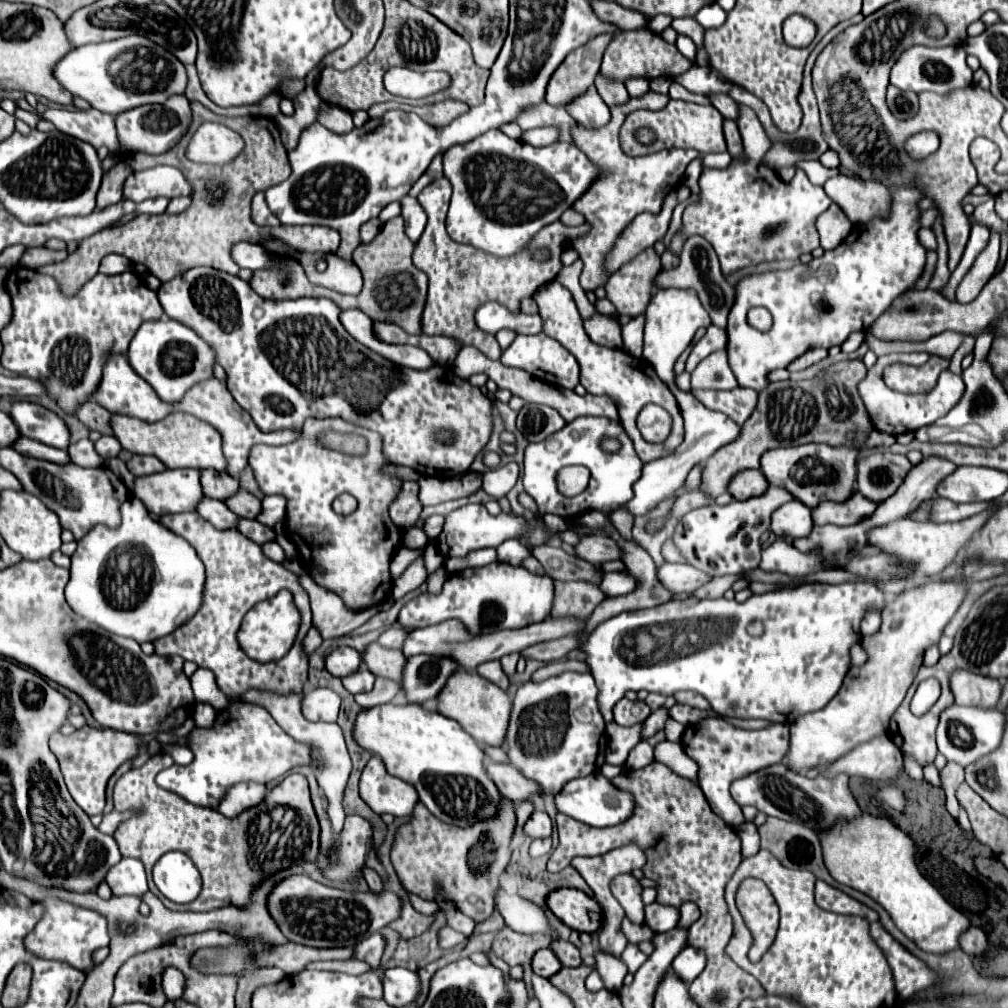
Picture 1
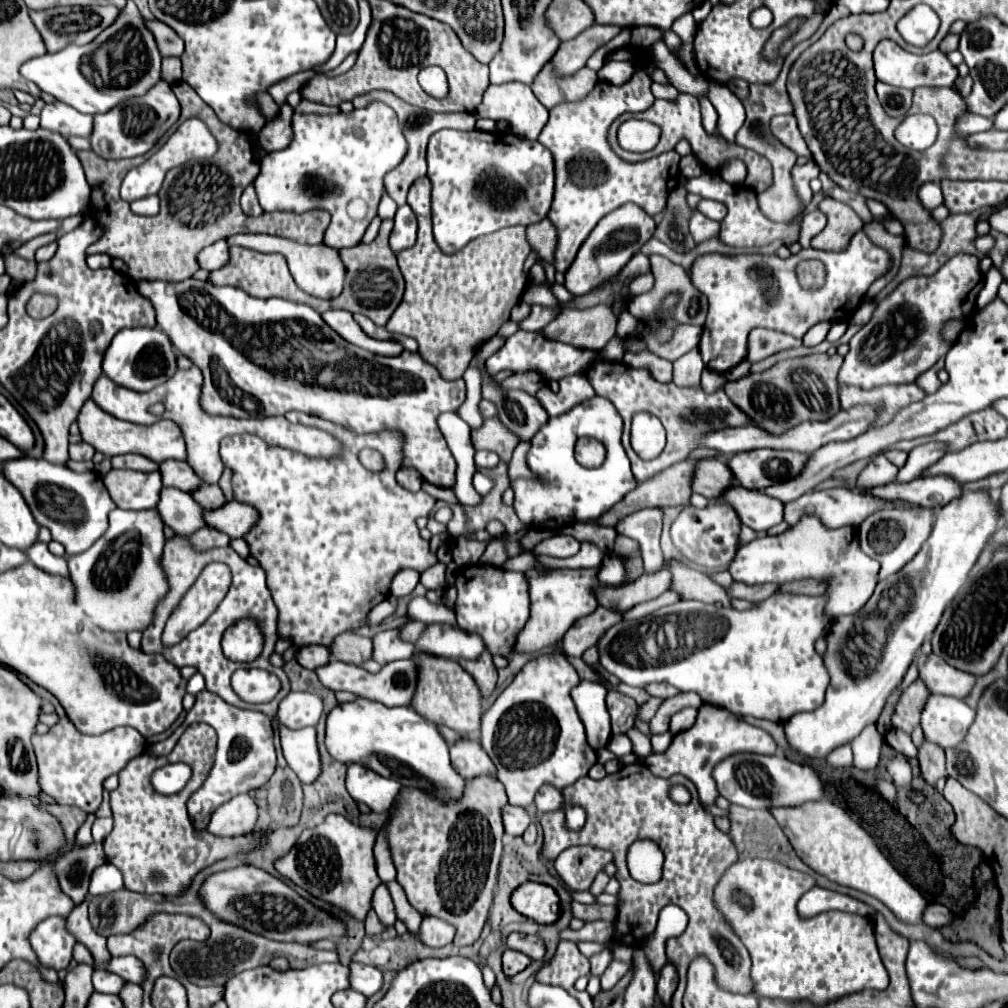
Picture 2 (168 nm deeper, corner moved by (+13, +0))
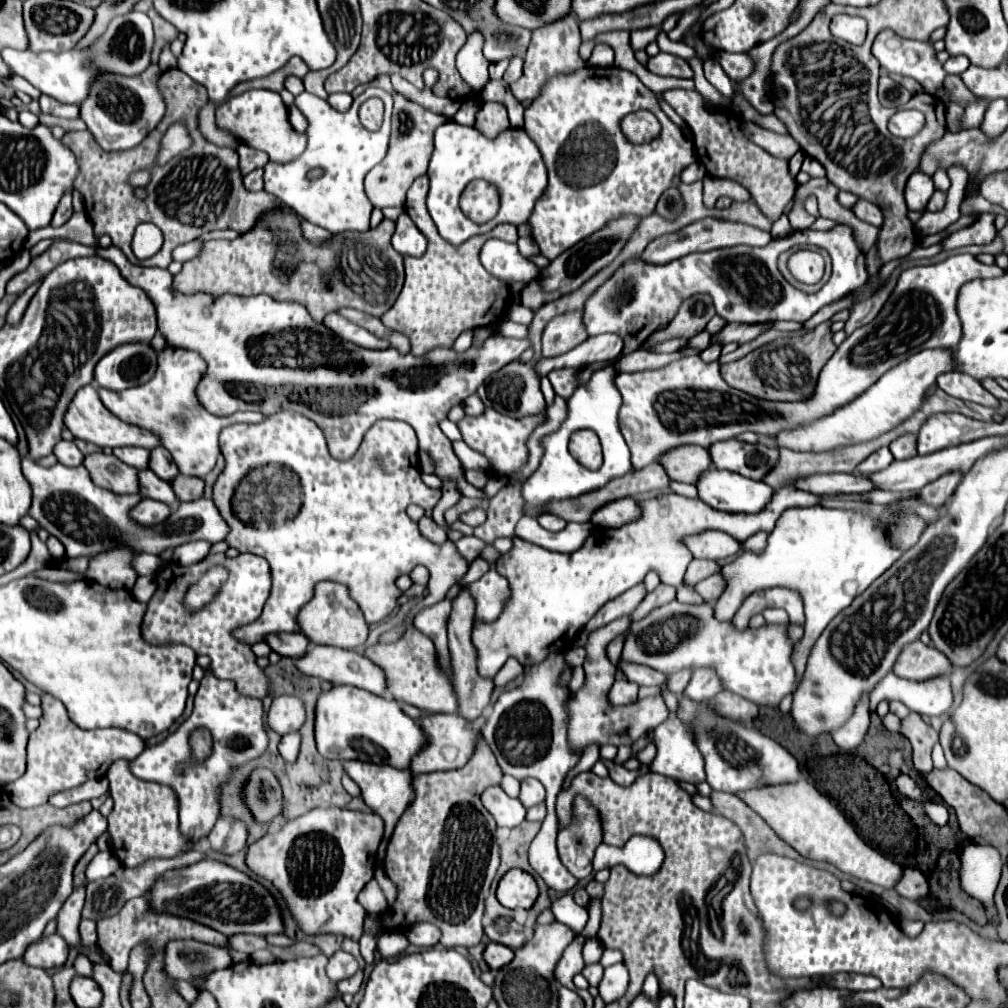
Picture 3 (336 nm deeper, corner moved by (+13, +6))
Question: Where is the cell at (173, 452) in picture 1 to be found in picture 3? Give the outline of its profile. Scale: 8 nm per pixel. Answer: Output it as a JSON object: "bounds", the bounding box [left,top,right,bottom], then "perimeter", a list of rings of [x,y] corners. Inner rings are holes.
{"bounds":[64,384,160,450],"perimeter":[[[88,384],[84,388],[80,388],[72,402],[68,404],[66,408],[66,414],[64,414],[64,424],[66,428],[76,436],[76,438],[82,438],[86,442],[92,442],[100,448],[118,448],[118,446],[142,446],[146,450],[152,450],[156,446],[160,446],[160,440],[156,436],[152,436],[152,432],[144,430],[144,428],[138,428],[138,426],[132,426],[132,424],[126,424],[122,420],[118,420],[110,410],[104,410],[104,404],[100,402],[98,398],[98,390]]]}

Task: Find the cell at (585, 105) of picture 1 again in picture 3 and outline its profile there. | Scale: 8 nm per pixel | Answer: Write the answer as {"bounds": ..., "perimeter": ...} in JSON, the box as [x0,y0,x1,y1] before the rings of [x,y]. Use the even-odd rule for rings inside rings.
{"bounds":[510,12,584,100],"perimeter":[[[568,12],[566,16],[558,18],[556,22],[550,22],[548,26],[540,26],[532,32],[532,42],[530,42],[530,48],[528,48],[526,58],[524,58],[524,74],[518,82],[514,82],[510,86],[516,100],[524,100],[524,98],[534,100],[536,94],[540,94],[540,86],[548,78],[552,78],[556,74],[568,74],[570,70],[584,66],[584,62],[580,62],[580,56],[578,56],[578,48],[582,42],[578,22],[580,20],[576,18],[576,14]]]}

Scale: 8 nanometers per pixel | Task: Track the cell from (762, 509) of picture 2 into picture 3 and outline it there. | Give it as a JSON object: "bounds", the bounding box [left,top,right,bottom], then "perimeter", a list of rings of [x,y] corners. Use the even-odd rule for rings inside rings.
{"bounds":[696,468,772,512],"perimeter":[[[708,468],[696,480],[698,498],[724,512],[756,512],[772,498],[772,486],[744,478],[736,472]]]}

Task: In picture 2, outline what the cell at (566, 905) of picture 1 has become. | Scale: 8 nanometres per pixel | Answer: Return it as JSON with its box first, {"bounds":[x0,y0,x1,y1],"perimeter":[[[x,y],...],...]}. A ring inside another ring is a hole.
{"bounds":[512,882,560,924],"perimeter":[[[526,882],[512,894],[512,906],[538,924],[552,924],[558,920],[558,914],[552,910],[558,900],[560,898],[554,888],[538,882]]]}

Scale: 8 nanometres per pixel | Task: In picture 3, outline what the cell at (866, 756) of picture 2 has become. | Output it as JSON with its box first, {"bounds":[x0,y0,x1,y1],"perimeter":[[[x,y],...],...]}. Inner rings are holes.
{"bounds":[870,674,952,716],"perimeter":[[[886,674],[870,692],[870,713],[875,712],[880,700],[900,700],[912,712],[938,716],[952,704],[952,690],[948,676],[928,678],[924,682],[912,682]]]}

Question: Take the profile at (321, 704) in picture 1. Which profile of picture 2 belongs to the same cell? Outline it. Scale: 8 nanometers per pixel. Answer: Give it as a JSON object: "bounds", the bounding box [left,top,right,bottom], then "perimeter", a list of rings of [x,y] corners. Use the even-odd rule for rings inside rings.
{"bounds":[278,692,322,728],"perimeter":[[[290,692],[278,708],[278,720],[288,728],[316,726],[322,716],[322,698],[314,692]]]}

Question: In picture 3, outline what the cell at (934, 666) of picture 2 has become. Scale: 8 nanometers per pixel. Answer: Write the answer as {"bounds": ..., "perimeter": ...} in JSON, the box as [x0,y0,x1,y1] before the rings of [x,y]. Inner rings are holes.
{"bounds":[892,640,952,680],"perimeter":[[[920,640],[902,648],[892,672],[906,680],[926,680],[940,674],[950,674],[952,664],[934,646],[924,646]]]}

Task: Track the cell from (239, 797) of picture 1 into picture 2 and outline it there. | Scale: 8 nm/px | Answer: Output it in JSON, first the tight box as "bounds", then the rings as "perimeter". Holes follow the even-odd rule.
{"bounds":[208,794,258,836],"perimeter":[[[238,794],[212,812],[208,832],[216,836],[238,836],[250,832],[258,820],[258,806],[248,794]]]}

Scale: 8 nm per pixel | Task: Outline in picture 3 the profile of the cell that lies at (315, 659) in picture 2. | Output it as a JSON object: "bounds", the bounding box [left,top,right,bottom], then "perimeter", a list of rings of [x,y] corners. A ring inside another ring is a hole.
{"bounds":[264,632,308,658],"perimeter":[[[278,632],[278,634],[268,634],[264,642],[280,656],[288,658],[300,658],[306,648],[308,648],[308,638],[300,632]]]}

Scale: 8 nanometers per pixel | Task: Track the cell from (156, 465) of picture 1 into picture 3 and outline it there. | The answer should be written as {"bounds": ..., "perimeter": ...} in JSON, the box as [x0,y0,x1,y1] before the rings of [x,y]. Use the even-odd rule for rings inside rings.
{"bounds":[114,448,150,470],"perimeter":[[[114,448],[114,456],[120,458],[128,466],[144,470],[144,468],[148,468],[150,452],[146,448]]]}

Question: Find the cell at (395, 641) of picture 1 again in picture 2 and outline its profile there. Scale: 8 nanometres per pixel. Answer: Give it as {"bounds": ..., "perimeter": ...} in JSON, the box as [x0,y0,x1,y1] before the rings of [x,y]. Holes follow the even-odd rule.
{"bounds":[400,622,424,642],"perimeter":[[[408,622],[408,624],[404,624],[404,626],[400,628],[400,638],[402,638],[404,642],[414,642],[416,636],[420,636],[420,628],[422,628],[422,626],[424,626],[422,622]]]}

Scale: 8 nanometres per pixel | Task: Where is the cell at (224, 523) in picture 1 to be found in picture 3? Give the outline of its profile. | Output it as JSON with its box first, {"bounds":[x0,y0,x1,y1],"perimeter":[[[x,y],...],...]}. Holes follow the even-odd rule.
{"bounds":[138,470,176,506],"perimeter":[[[140,470],[138,472],[138,482],[140,482],[140,494],[144,494],[144,498],[152,498],[152,500],[160,500],[168,506],[176,506],[176,496],[174,490],[170,486],[170,482],[160,480],[152,470]]]}

